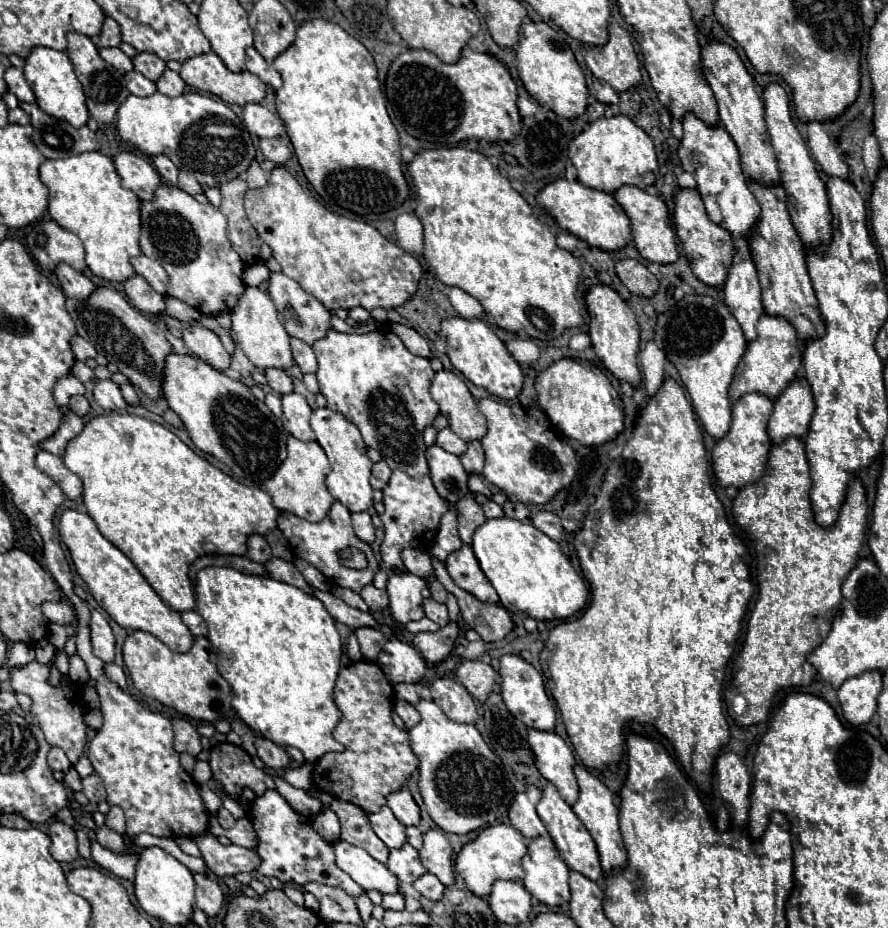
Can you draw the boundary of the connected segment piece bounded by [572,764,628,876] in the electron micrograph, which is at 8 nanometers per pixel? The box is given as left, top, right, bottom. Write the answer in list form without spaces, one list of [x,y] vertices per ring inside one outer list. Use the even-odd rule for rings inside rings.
[[[576,764],[574,770],[576,778],[578,778],[578,786],[580,786],[580,798],[578,802],[572,806],[574,814],[580,818],[580,822],[584,824],[584,828],[590,832],[590,836],[596,842],[598,854],[600,854],[600,862],[602,862],[602,870],[604,876],[610,876],[610,872],[614,868],[624,868],[628,858],[624,854],[624,842],[620,838],[620,828],[618,828],[618,808],[614,804],[614,796],[612,792],[598,780],[596,774],[592,774],[586,766]]]

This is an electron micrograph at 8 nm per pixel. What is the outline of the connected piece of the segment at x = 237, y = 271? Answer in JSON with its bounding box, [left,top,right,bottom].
[140,184,246,314]

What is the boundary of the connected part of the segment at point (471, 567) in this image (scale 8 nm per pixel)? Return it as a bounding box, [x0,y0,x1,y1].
[444,544,500,604]

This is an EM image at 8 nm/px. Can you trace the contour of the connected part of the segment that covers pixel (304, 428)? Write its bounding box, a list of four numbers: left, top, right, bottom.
[282,392,316,442]

